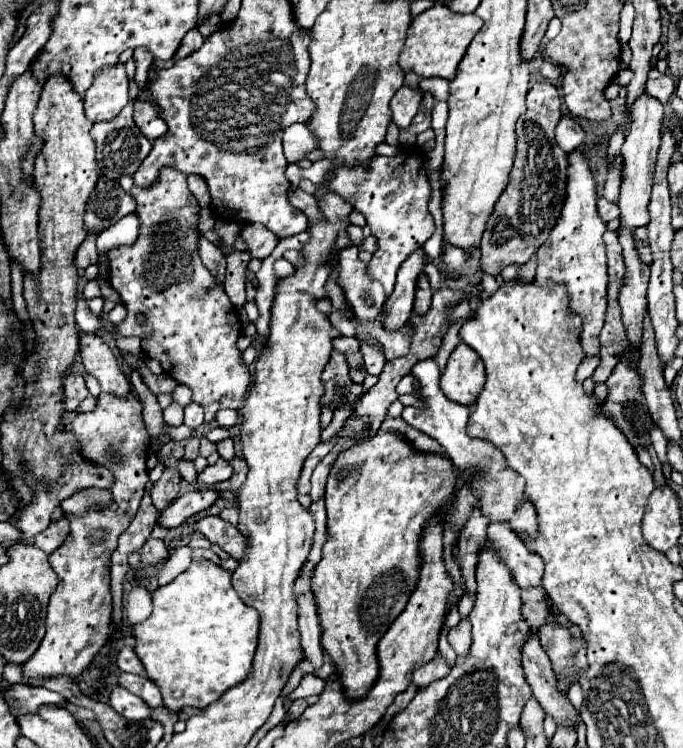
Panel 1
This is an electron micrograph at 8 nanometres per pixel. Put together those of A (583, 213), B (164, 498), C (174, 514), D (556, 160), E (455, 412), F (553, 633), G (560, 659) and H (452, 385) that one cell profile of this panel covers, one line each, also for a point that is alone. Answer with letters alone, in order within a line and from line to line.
A
B
C
D
E
F G
H

